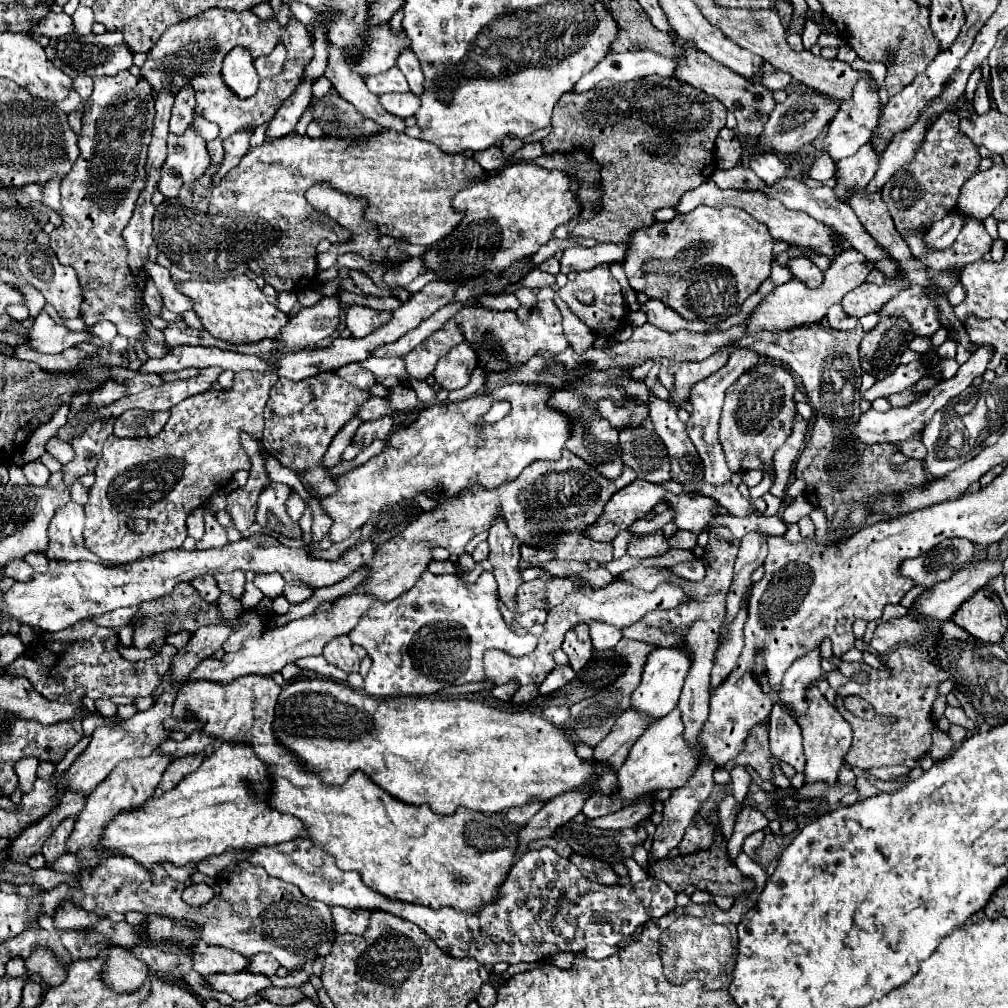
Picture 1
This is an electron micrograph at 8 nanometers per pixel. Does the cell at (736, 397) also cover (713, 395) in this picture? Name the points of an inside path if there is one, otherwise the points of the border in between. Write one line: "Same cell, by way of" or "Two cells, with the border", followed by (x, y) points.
Two cells, with the border (723, 451), (718, 439), (718, 429), (727, 388), (730, 388), (731, 384), (734, 384), (739, 376), (756, 368), (759, 364)

